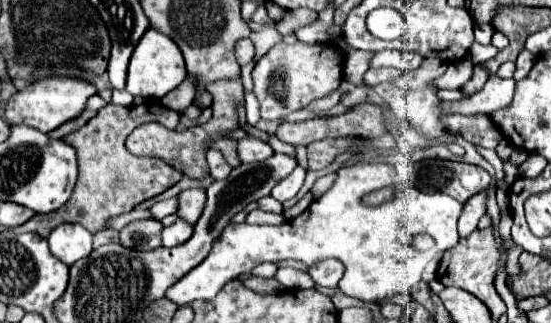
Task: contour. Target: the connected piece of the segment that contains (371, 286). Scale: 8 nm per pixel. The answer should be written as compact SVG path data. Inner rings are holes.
M355 164L355 166L345 166L337 172L335 184L319 198L315 200L301 216L281 224L281 226L255 226L255 224L235 224L231 222L221 238L213 244L211 254L195 266L191 272L187 272L177 284L173 284L167 292L165 298L175 302L177 306L187 306L193 300L213 300L215 294L231 280L239 278L241 274L249 274L257 264L261 262L279 262L279 260L301 260L307 266L315 264L317 260L323 258L337 258L345 264L345 276L339 282L339 288L353 298L359 298L363 302L379 302L385 298L395 298L397 294L409 294L413 288L413 280L419 278L413 268L409 268L409 262L403 262L403 256L425 256L425 260L441 258L441 254L455 246L459 240L457 234L457 220L461 216L463 204L457 202L455 198L447 194L427 194L419 192L415 186L399 184L393 166L389 164ZM393 186L395 196L379 206L365 206L361 198L377 188Z

